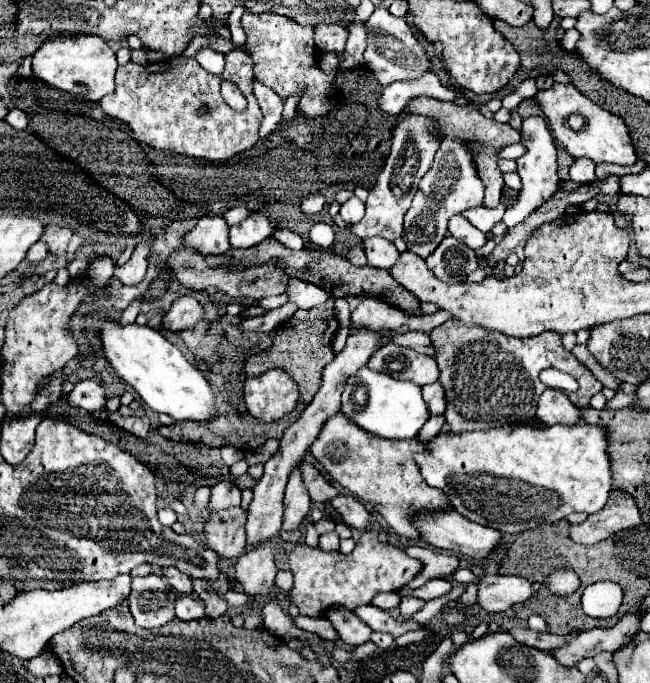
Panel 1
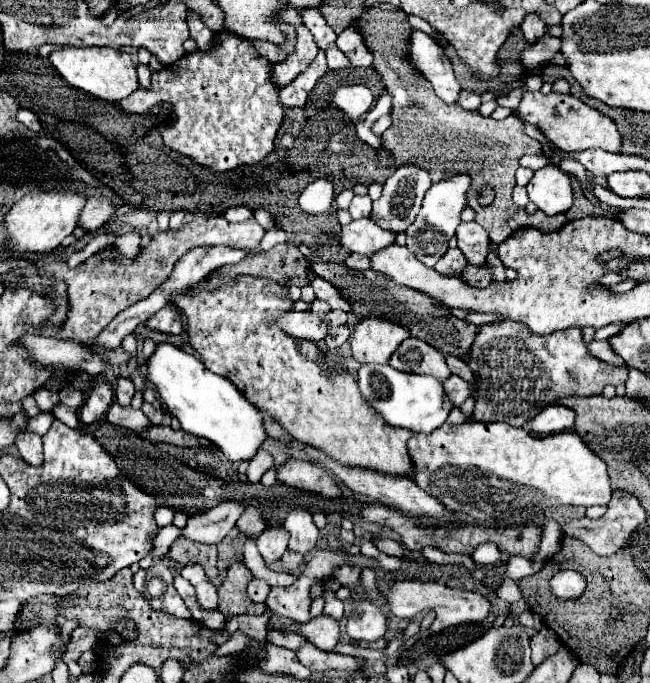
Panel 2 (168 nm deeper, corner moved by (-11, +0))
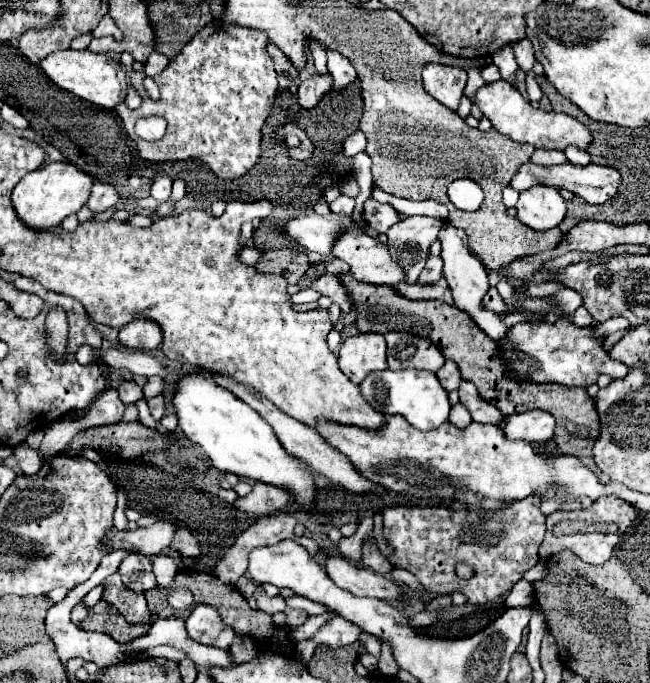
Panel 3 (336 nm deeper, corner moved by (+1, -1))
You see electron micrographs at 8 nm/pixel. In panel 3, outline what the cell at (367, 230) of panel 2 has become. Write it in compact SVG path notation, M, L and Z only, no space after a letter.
M308 214L288 220L286 224L286 232L292 240L308 252L318 252L324 256L332 254L332 240L336 240L336 232L340 232L340 228L358 228L358 222L352 216Z

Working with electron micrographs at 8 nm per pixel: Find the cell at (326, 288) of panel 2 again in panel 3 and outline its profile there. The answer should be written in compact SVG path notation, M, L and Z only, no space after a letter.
M322 274L320 278L316 278L316 280L312 282L310 288L316 290L320 296L328 296L334 304L338 304L340 310L342 310L342 314L346 314L346 312L352 310L348 292L344 290L344 286L340 284L340 280L338 280L334 274Z

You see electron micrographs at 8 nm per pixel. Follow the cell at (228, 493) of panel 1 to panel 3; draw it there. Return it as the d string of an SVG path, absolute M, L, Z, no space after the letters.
M158 520L156 524L152 524L148 528L138 528L138 530L128 530L128 532L114 530L110 534L108 548L112 548L112 550L126 548L126 550L144 554L152 560L158 554L168 552L174 534L176 534L176 524L166 522L166 520Z

